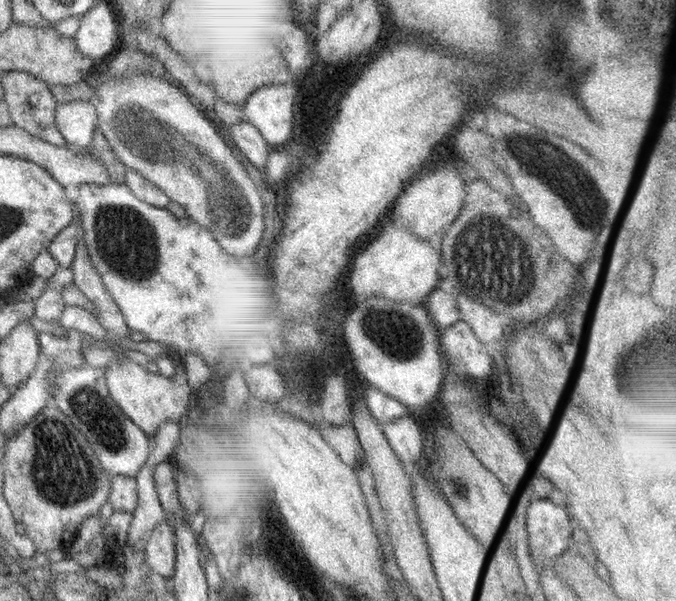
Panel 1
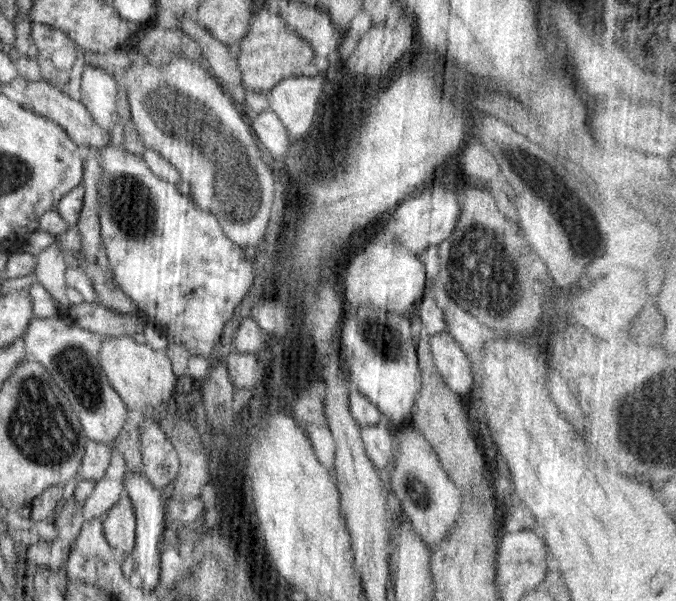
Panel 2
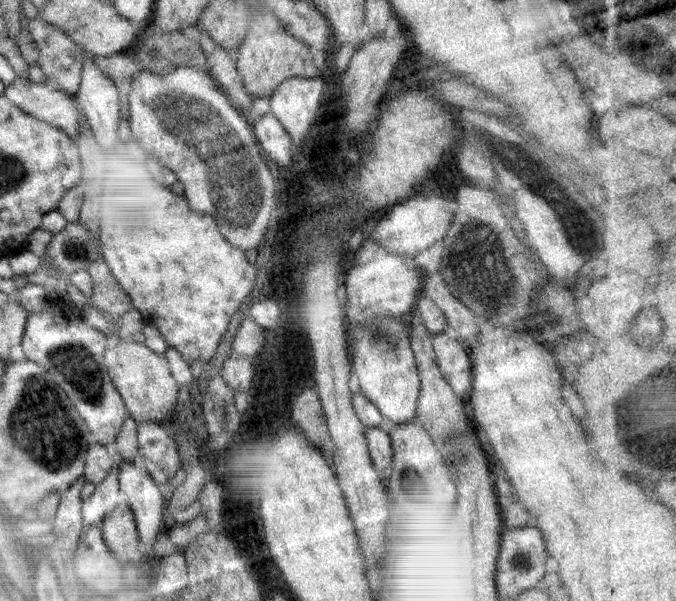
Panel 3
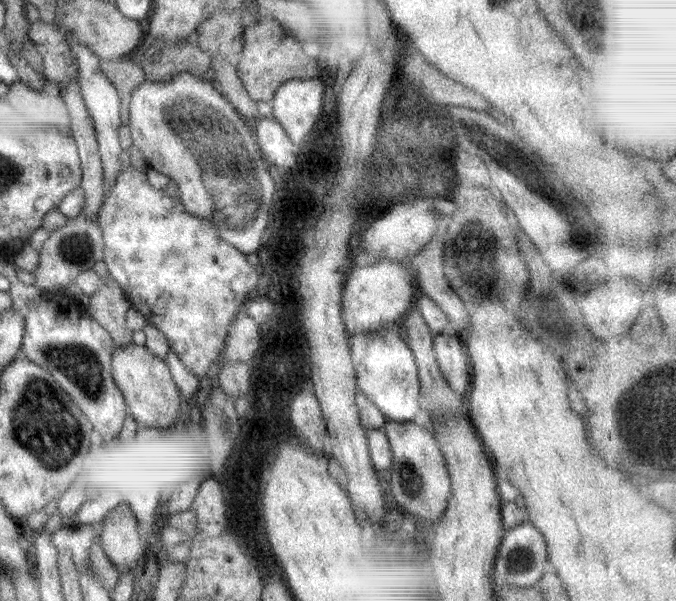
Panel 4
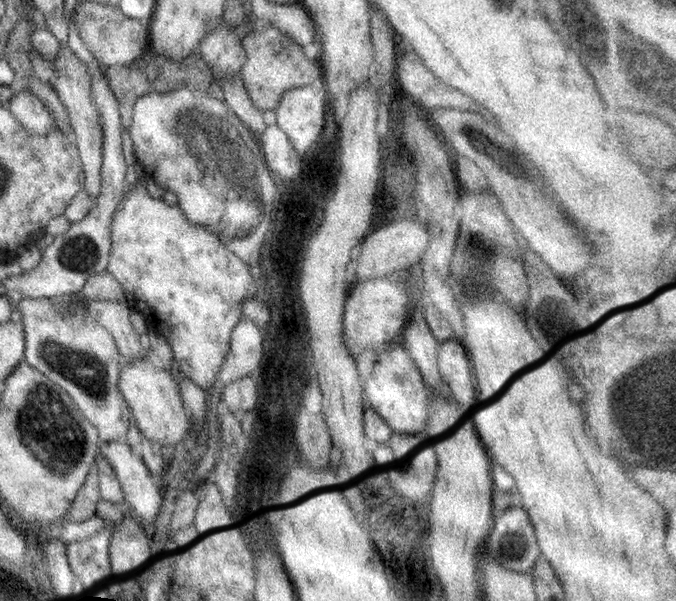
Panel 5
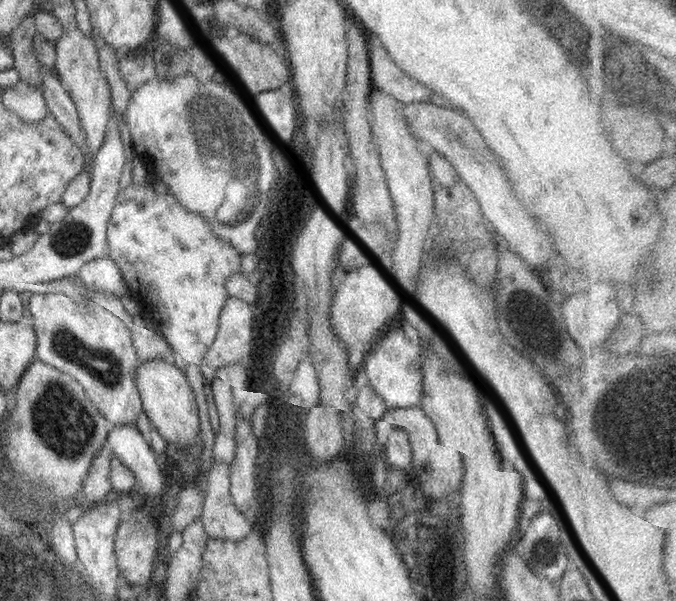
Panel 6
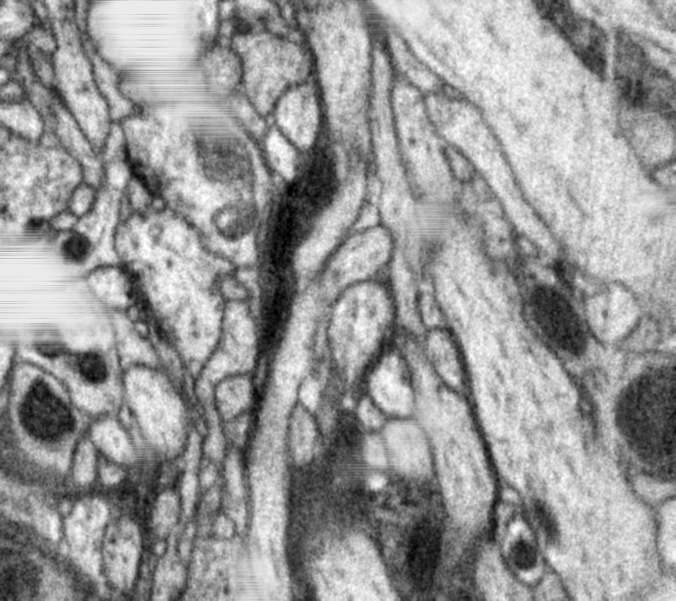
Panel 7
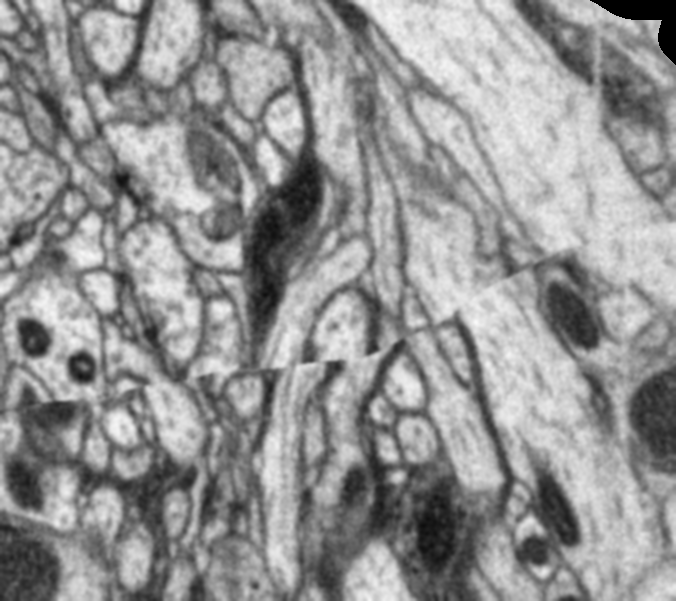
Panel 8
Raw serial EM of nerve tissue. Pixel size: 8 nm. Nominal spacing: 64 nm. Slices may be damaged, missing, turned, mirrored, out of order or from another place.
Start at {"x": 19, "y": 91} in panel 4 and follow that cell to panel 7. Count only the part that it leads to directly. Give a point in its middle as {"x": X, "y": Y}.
{"x": 22, "y": 117}

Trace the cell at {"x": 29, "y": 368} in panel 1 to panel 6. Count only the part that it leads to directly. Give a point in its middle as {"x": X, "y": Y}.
{"x": 10, "y": 346}

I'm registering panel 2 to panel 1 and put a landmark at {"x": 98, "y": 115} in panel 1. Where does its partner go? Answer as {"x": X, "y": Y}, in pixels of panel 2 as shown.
{"x": 124, "y": 81}

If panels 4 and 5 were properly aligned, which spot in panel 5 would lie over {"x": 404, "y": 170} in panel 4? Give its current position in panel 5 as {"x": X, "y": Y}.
{"x": 408, "y": 178}

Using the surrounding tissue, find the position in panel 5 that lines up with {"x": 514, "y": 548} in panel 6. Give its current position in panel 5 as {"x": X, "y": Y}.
{"x": 485, "y": 539}

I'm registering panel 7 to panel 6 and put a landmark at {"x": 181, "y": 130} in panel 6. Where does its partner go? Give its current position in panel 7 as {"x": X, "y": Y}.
{"x": 178, "y": 143}

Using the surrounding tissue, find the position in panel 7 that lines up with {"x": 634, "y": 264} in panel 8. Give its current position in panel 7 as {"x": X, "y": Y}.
{"x": 621, "y": 268}

